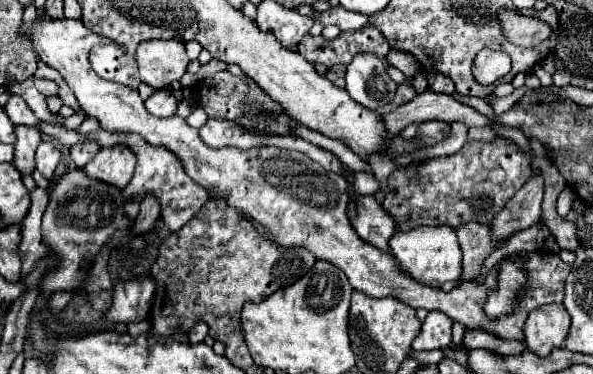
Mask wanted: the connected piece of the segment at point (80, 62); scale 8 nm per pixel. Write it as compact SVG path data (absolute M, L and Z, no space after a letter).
M43 16L41 20L35 18L33 28L21 26L21 34L33 44L33 50L47 66L59 70L59 74L65 78L75 98L79 100L79 106L87 112L87 116L97 118L101 122L101 128L107 128L109 132L135 132L141 134L149 144L171 148L171 152L175 152L183 162L187 174L199 186L209 192L227 192L227 204L239 208L251 220L261 224L269 240L281 246L303 246L311 250L317 260L331 262L339 270L343 270L351 286L371 298L393 296L409 304L411 308L425 308L429 312L439 310L451 320L465 324L467 328L483 328L487 332L495 332L503 340L523 340L523 324L531 310L549 302L563 302L565 278L571 272L571 266L567 266L559 256L541 250L511 254L511 258L525 256L529 284L515 312L511 316L499 318L497 322L491 322L487 320L487 316L483 316L483 288L495 288L497 268L489 272L485 284L481 286L475 286L473 282L461 282L451 292L443 292L441 288L419 284L411 276L397 272L397 262L391 254L385 254L379 248L363 242L353 230L345 214L349 204L349 184L341 174L321 168L301 152L287 152L281 148L253 148L247 152L231 146L211 148L183 118L151 116L137 90L123 88L123 84L111 84L109 80L103 80L93 72L93 68L89 66L89 50L95 44L102 43L105 38L95 32L87 32L81 20L55 20Z

